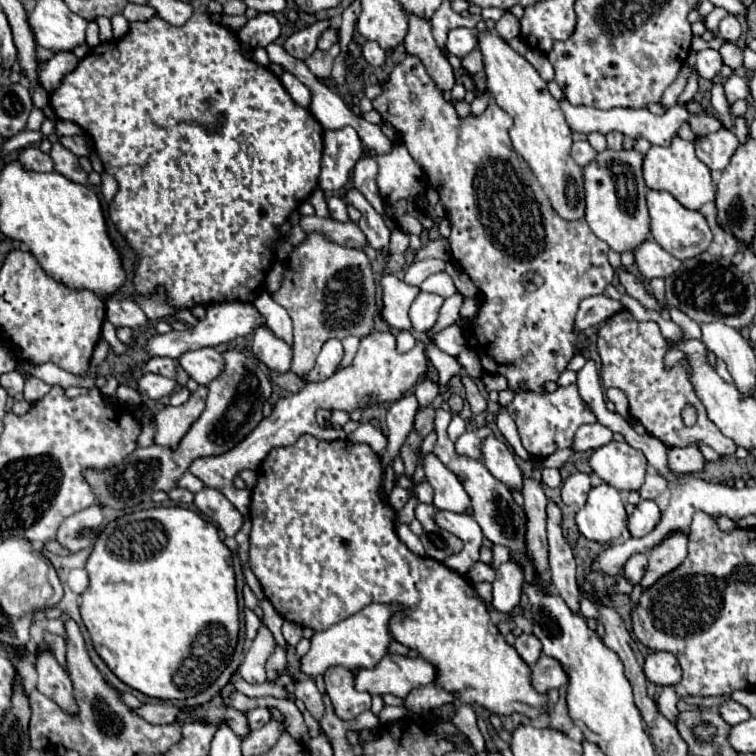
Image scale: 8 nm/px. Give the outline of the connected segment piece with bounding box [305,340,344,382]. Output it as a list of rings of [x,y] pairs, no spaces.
[[[327,340],[317,356],[317,364],[315,364],[313,372],[309,372],[305,376],[305,380],[307,382],[319,382],[319,380],[327,380],[329,376],[333,376],[343,354],[343,346],[339,340]]]

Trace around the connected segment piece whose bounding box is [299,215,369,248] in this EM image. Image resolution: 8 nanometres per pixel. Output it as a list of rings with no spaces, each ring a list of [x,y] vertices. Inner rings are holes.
[[[312,215],[301,216],[299,224],[307,234],[323,232],[331,242],[337,242],[339,246],[349,246],[349,248],[369,246],[363,230],[355,222],[337,222],[331,218],[319,218],[317,215]]]

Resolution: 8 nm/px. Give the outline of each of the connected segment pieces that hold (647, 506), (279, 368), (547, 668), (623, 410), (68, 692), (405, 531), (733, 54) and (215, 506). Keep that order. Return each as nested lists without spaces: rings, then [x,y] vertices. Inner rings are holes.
[[[641,500],[635,510],[633,516],[629,518],[629,530],[631,536],[641,538],[645,534],[649,534],[661,520],[661,510],[653,500]]]
[[[257,328],[251,336],[251,352],[273,372],[287,372],[291,368],[291,346],[275,338],[269,328]]]
[[[541,656],[533,666],[533,686],[537,692],[549,692],[553,688],[561,688],[567,684],[567,674],[563,674],[563,666],[555,662],[551,656]]]
[[[609,388],[607,390],[607,398],[617,406],[619,414],[623,414],[625,418],[629,418],[629,406],[627,406],[627,398],[619,388]]]
[[[41,652],[37,662],[35,662],[37,674],[39,674],[39,684],[37,690],[57,702],[63,712],[67,714],[77,714],[79,706],[73,696],[73,686],[69,674],[61,668],[61,664],[55,660],[51,652]]]
[[[399,524],[399,526],[397,526],[397,534],[399,534],[399,540],[401,540],[411,552],[415,552],[415,554],[419,554],[419,556],[425,556],[425,550],[423,550],[423,544],[421,544],[419,536],[415,536],[415,534],[409,530],[407,524]]]
[[[727,42],[725,46],[721,46],[719,54],[721,54],[723,62],[725,62],[727,66],[731,66],[733,70],[737,70],[739,66],[743,66],[743,50],[741,50],[737,44]]]
[[[203,488],[201,492],[195,494],[195,506],[213,522],[219,524],[219,528],[227,536],[235,536],[239,528],[243,526],[243,516],[241,512],[215,488]]]

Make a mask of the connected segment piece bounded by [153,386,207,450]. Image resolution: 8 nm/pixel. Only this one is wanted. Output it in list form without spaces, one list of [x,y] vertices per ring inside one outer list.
[[[199,386],[199,390],[193,392],[183,406],[161,408],[157,412],[157,416],[153,418],[153,422],[155,422],[155,444],[175,450],[179,446],[181,438],[191,428],[191,424],[205,410],[205,400],[207,400],[207,388]]]

